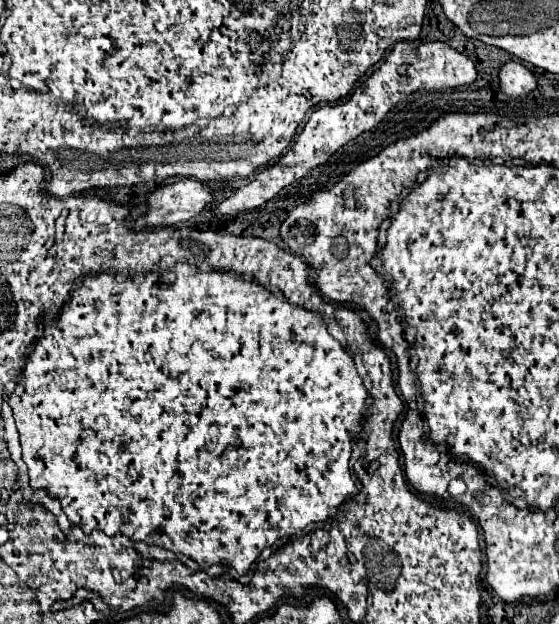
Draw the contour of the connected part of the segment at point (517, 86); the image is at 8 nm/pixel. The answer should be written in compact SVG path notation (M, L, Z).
M506 62L500 68L500 88L504 94L516 98L536 88L536 76L520 62Z

